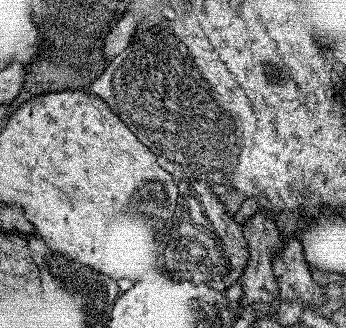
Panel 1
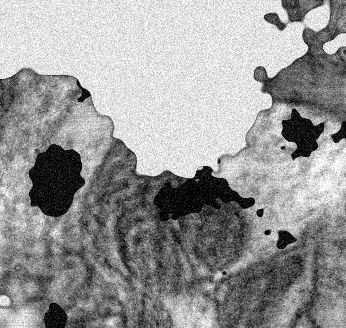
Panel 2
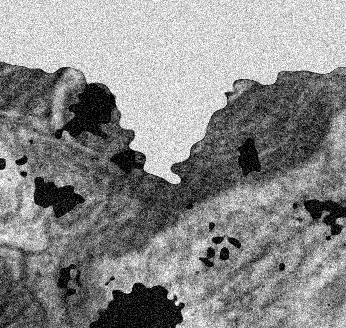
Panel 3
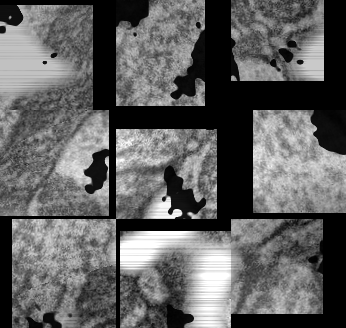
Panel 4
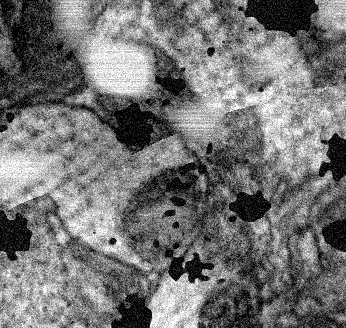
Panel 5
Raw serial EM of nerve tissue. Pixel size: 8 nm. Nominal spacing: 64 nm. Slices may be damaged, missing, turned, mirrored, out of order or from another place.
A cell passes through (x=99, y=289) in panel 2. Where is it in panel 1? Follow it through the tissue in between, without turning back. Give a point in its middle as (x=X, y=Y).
(x=289, y=314)

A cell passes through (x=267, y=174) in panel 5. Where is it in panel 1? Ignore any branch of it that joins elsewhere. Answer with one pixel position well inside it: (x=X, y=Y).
(x=230, y=198)

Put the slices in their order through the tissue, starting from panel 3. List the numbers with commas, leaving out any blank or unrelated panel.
3, 4, 2, 1, 5

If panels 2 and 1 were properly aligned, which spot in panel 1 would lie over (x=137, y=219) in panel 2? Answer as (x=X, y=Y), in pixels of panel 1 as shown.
(x=195, y=225)

